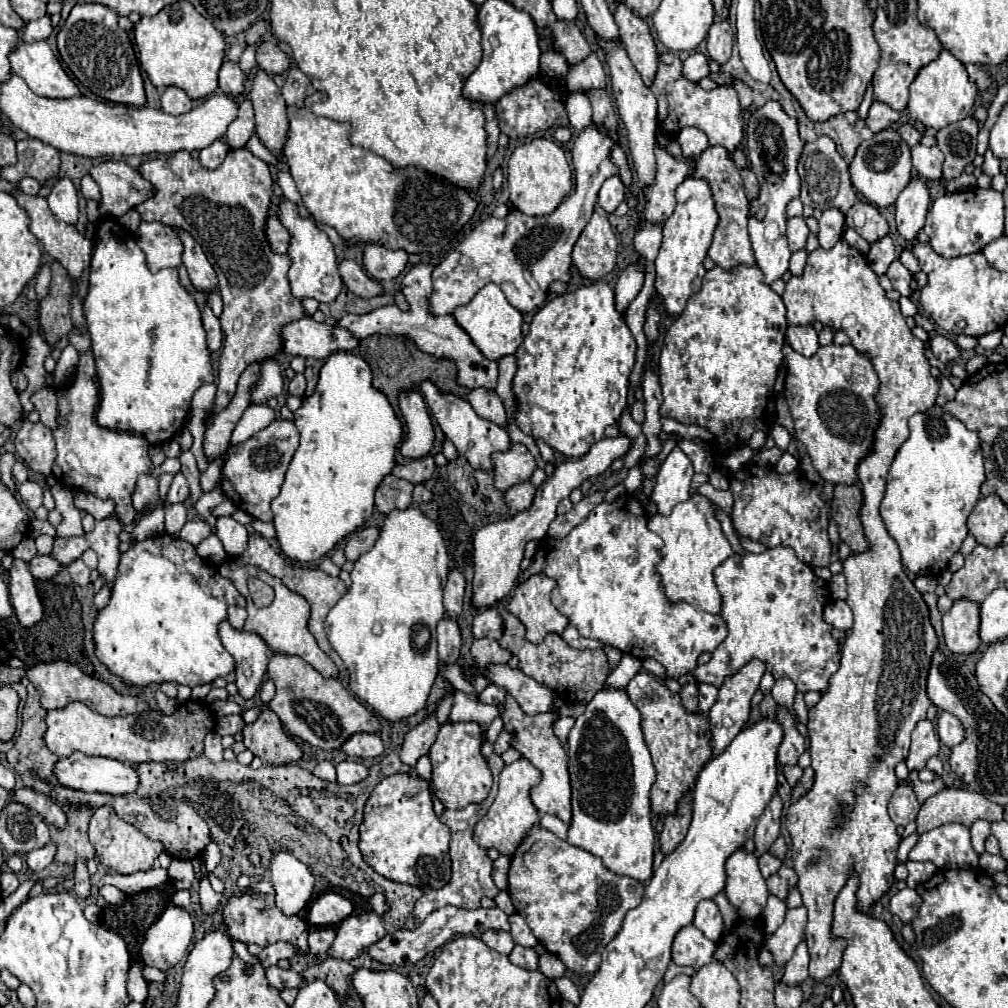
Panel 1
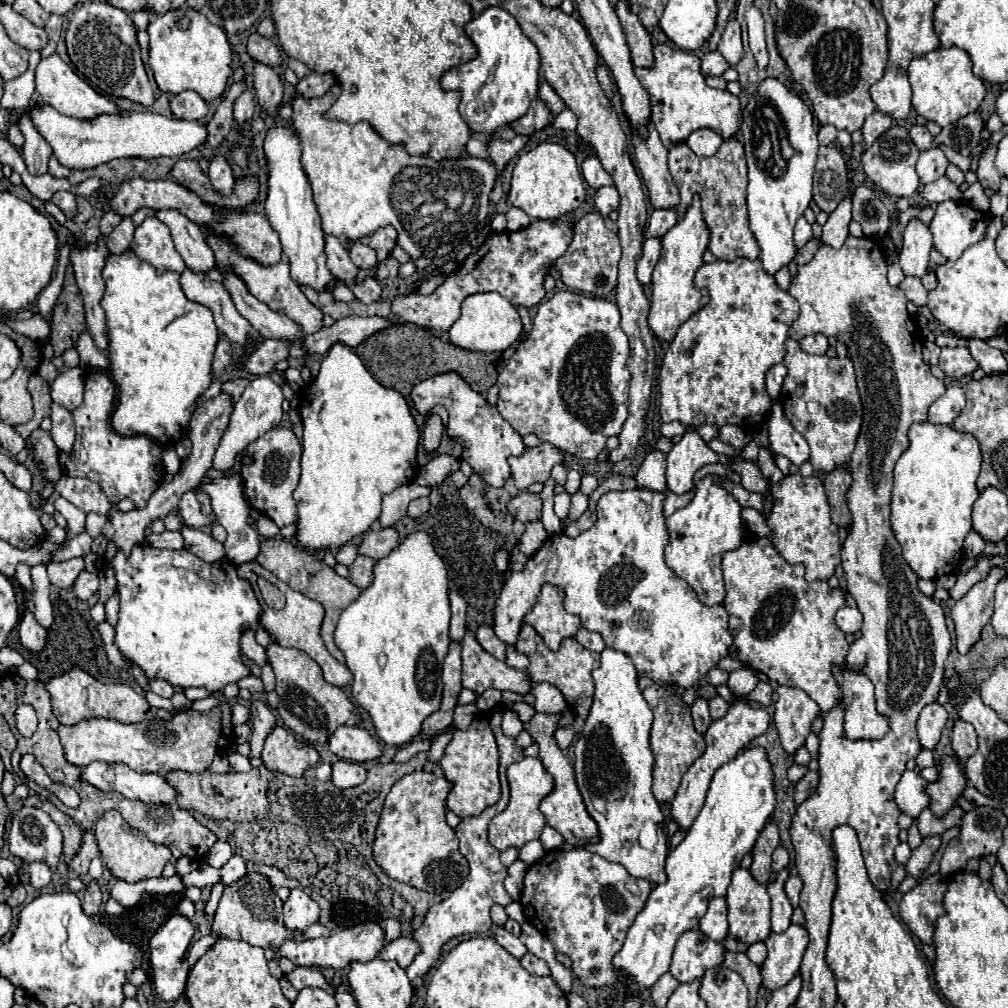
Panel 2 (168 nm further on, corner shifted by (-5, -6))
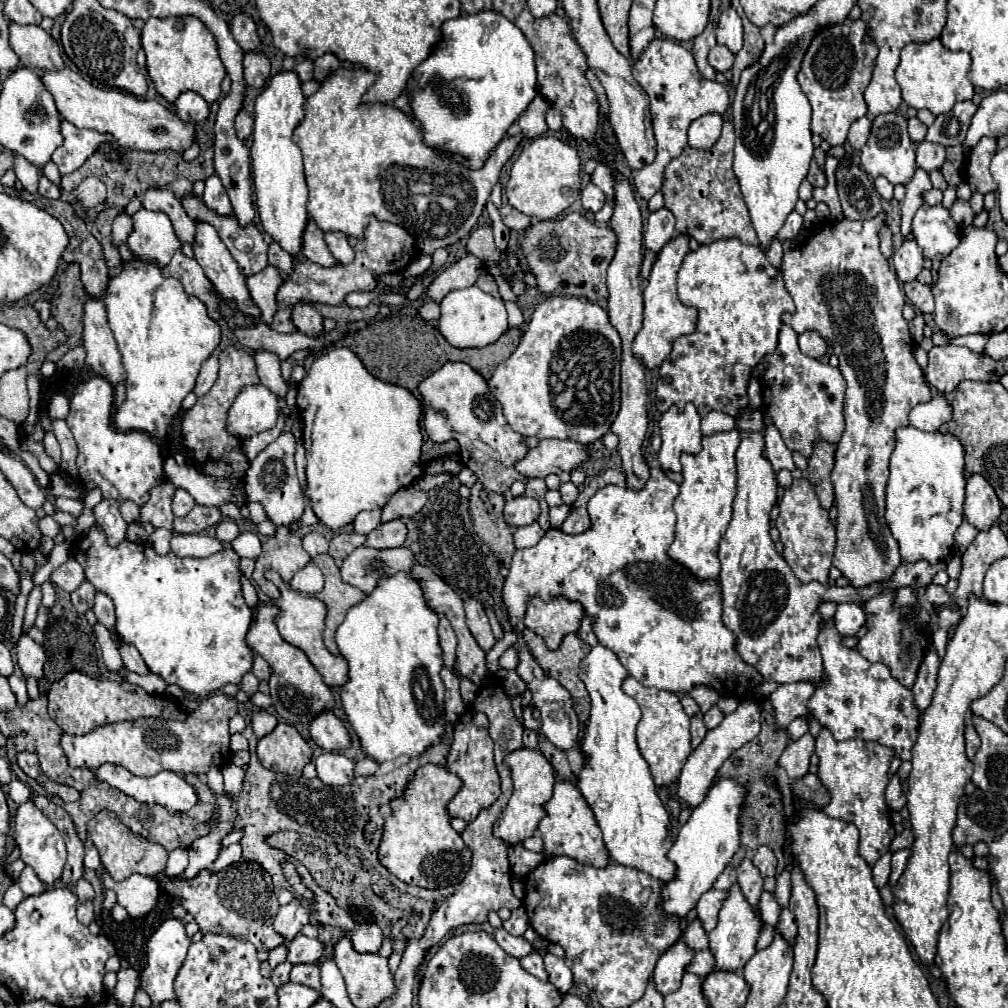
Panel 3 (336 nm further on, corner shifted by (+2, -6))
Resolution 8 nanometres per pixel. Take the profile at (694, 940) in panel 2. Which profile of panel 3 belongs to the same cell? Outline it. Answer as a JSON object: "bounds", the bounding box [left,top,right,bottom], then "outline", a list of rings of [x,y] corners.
{"bounds":[654,940,694,996],"outline":[[[684,940],[676,942],[672,948],[668,948],[662,954],[662,958],[658,960],[656,970],[654,970],[654,984],[662,996],[672,994],[680,988],[682,974],[686,972],[686,966],[692,960],[692,956],[694,956],[694,952],[688,950]]]}

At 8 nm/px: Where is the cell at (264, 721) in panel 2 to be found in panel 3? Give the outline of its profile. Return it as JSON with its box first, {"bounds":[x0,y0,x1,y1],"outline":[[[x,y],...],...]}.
{"bounds":[252,710,278,738],"outline":[[[260,710],[260,712],[252,714],[252,728],[254,728],[256,738],[264,738],[266,734],[270,734],[276,728],[276,724],[278,724],[276,716],[268,714],[266,710]]]}

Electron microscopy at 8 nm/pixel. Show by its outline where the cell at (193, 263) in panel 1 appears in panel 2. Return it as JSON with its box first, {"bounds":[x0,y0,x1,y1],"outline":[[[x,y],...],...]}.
{"bounds":[157,210,215,274],"outline":[[[159,210],[157,218],[169,226],[175,250],[181,254],[189,270],[197,274],[207,274],[215,268],[215,256],[207,246],[203,230],[175,210]]]}

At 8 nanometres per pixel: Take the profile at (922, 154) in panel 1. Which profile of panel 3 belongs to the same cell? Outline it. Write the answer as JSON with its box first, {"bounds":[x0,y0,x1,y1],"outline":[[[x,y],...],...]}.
{"bounds":[916,142,946,172],"outline":[[[920,142],[916,148],[916,164],[926,172],[938,170],[946,160],[946,148],[936,142]]]}

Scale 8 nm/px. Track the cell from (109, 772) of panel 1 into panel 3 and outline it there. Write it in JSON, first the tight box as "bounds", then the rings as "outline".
{"bounds":[96,764,198,812],"outline":[[[102,764],[96,772],[96,778],[98,780],[104,780],[108,782],[110,786],[114,788],[120,788],[124,794],[144,802],[144,804],[160,804],[164,806],[168,812],[188,812],[196,802],[198,802],[198,796],[196,796],[196,790],[192,784],[188,784],[184,780],[182,774],[176,774],[176,772],[168,772],[168,770],[162,770],[158,772],[156,776],[150,776],[150,778],[140,778],[140,776],[134,776],[132,772],[128,772],[126,768],[122,766],[116,766],[116,764]]]}

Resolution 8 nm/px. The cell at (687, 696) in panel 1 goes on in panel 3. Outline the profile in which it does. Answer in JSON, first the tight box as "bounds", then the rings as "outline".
{"bounds":[690,712,706,748],"outline":[[[698,712],[696,716],[692,716],[690,734],[692,734],[692,748],[698,748],[700,742],[704,740],[704,736],[706,736],[706,726],[702,722],[702,712]]]}

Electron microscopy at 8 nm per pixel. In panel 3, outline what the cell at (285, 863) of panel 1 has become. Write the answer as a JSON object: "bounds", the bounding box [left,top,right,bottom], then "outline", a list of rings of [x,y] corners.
{"bounds":[274,900,310,942],"outline":[[[292,900],[290,904],[280,906],[280,910],[274,918],[274,930],[290,942],[300,932],[300,928],[308,922],[310,922],[308,910],[300,902]]]}

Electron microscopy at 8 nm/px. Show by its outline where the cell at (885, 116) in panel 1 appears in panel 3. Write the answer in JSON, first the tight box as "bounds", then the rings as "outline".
{"bounds":[848,118,872,152],"outline":[[[860,118],[860,120],[856,120],[856,122],[850,126],[848,142],[850,142],[850,146],[852,146],[852,152],[858,152],[858,150],[866,144],[870,126],[872,126],[872,122],[870,122],[868,118]]]}

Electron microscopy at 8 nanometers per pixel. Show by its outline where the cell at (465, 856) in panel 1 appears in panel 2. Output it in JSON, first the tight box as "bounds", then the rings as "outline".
{"bounds":[407,706,523,988],"outline":[[[495,706],[489,714],[489,722],[491,722],[491,730],[495,734],[495,740],[497,740],[497,748],[499,748],[499,778],[501,778],[501,798],[497,804],[485,808],[479,816],[469,816],[469,818],[463,818],[459,822],[459,826],[455,828],[457,832],[457,838],[459,838],[459,852],[467,858],[469,862],[469,876],[465,878],[465,882],[455,890],[451,892],[449,898],[445,898],[443,902],[435,904],[429,908],[421,928],[417,928],[413,932],[413,938],[421,944],[421,952],[415,956],[413,964],[407,968],[407,976],[413,978],[413,986],[419,988],[421,986],[421,978],[425,972],[429,972],[429,968],[437,962],[439,958],[439,950],[441,946],[455,938],[455,936],[461,936],[461,934],[473,934],[473,932],[485,932],[489,930],[493,924],[491,924],[491,918],[489,918],[489,910],[491,910],[491,904],[501,904],[501,906],[507,906],[511,900],[511,896],[505,892],[503,888],[503,880],[507,876],[507,868],[499,862],[499,850],[495,850],[489,840],[487,840],[487,824],[493,816],[497,816],[499,812],[505,810],[507,802],[509,802],[509,786],[507,786],[507,778],[505,778],[505,770],[509,764],[513,762],[519,762],[523,760],[523,750],[515,746],[515,738],[507,738],[503,736],[501,732],[501,716],[503,716],[505,708],[503,706]]]}

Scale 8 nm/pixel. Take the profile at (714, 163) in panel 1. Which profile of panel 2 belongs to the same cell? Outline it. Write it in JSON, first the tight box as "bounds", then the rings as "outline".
{"bounds":[669,138,759,260],"outline":[[[731,138],[721,144],[715,156],[711,158],[701,158],[691,152],[687,144],[675,144],[669,150],[669,170],[671,176],[679,188],[680,204],[675,209],[679,216],[683,216],[691,204],[693,194],[701,196],[703,204],[703,216],[705,222],[711,230],[711,242],[709,250],[719,258],[719,260],[735,260],[735,258],[749,258],[757,260],[759,256],[759,246],[753,238],[753,232],[749,230],[749,220],[747,220],[747,160],[745,152],[739,140]]]}

